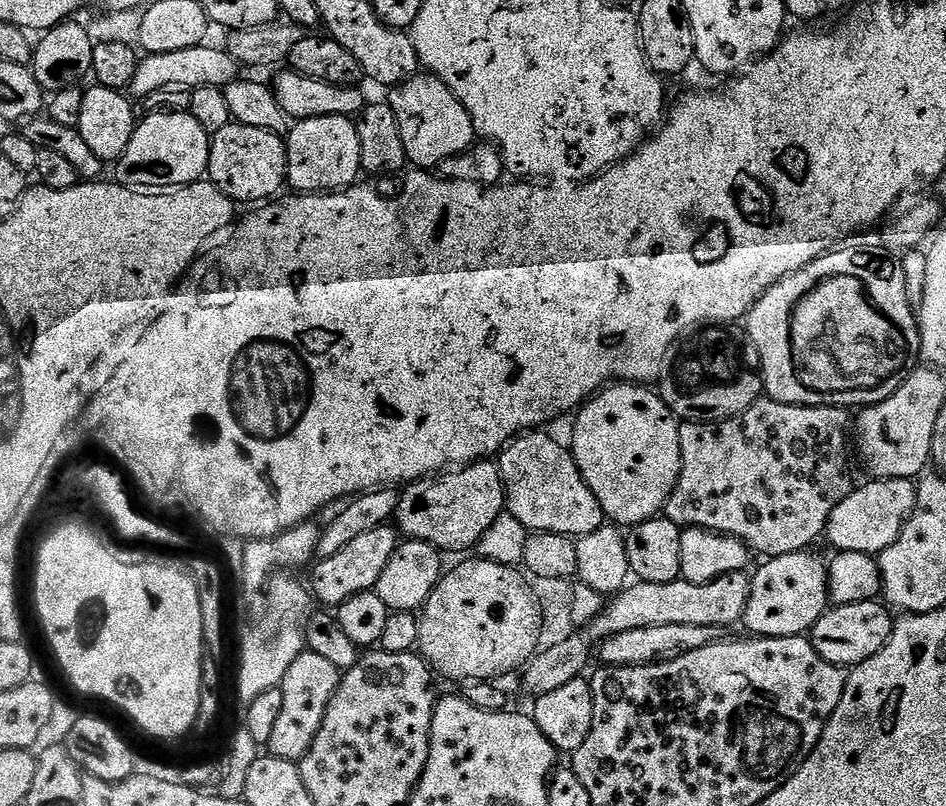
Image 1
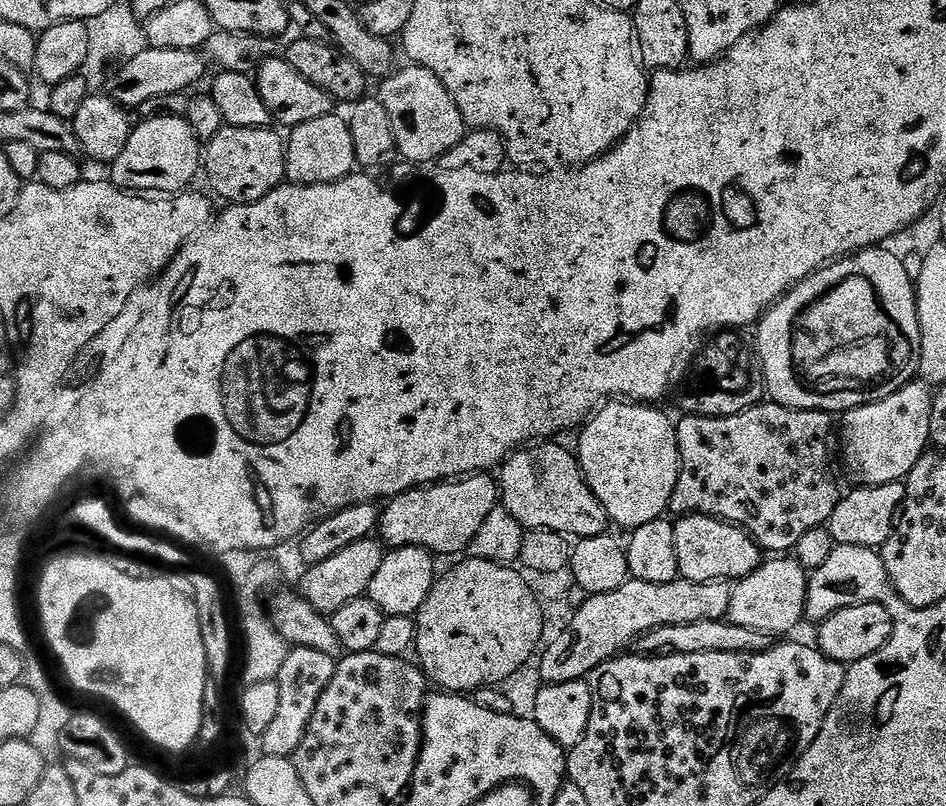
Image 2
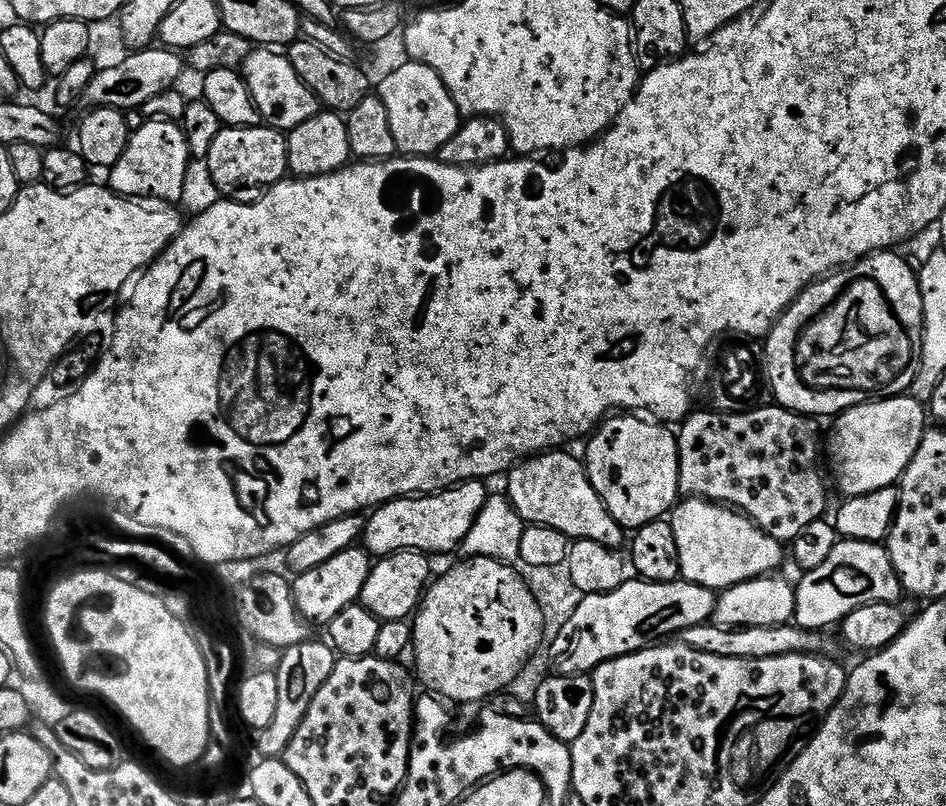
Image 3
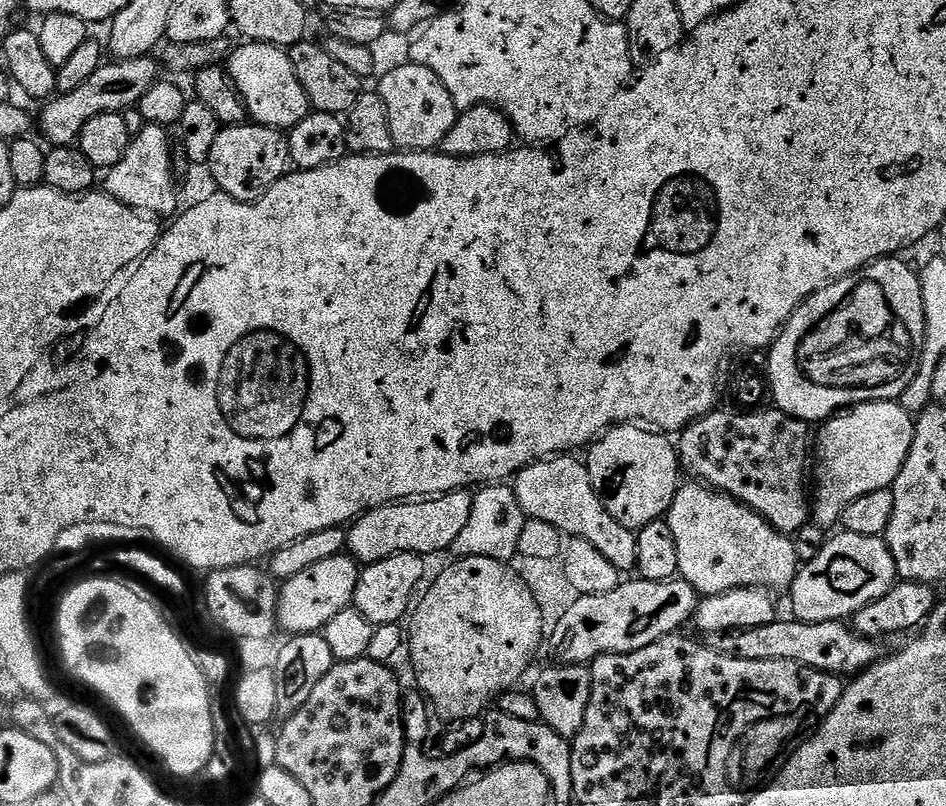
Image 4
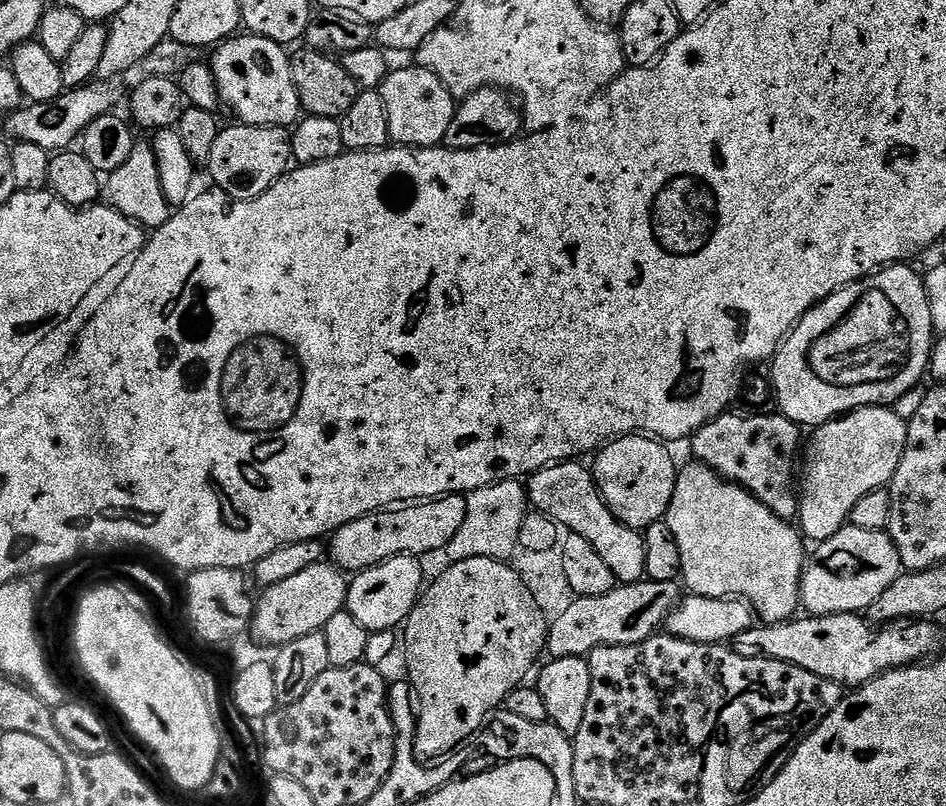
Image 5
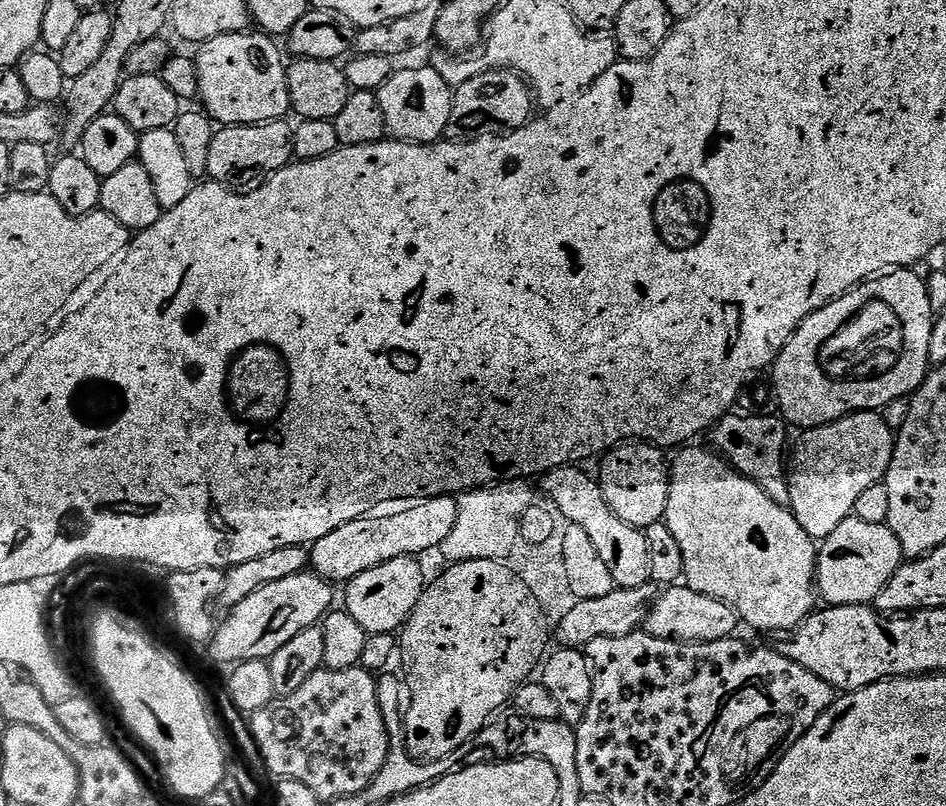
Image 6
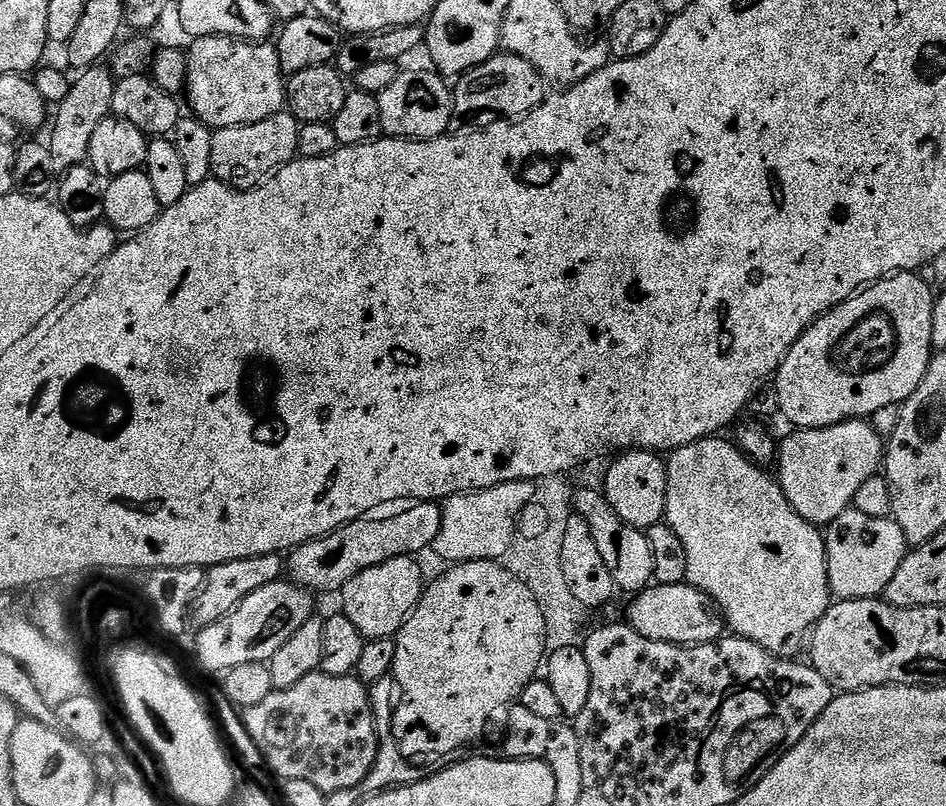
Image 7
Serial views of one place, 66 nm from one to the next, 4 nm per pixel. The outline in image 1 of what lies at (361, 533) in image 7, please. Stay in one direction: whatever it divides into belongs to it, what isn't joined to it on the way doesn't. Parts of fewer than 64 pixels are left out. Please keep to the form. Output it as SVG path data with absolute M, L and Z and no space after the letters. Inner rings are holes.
M477 462L461 467L459 470L448 470L431 478L415 481L399 493L400 501L394 517L395 527L401 537L409 540L421 540L433 544L441 553L464 552L475 549L476 543L494 526L494 522L506 510L504 499L504 480L499 467L492 462Z

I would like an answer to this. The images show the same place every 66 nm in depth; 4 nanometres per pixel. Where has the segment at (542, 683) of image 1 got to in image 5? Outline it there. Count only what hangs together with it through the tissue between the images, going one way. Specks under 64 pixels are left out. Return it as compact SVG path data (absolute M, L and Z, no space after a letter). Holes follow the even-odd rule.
M647 578L638 584L620 584L612 591L601 596L582 596L576 598L570 610L562 618L551 621L548 630L547 651L553 657L558 656L582 656L602 646L626 646L637 644L643 640L649 640L651 636L657 635L665 627L668 615L676 608L682 599L682 588L676 582L654 582Z

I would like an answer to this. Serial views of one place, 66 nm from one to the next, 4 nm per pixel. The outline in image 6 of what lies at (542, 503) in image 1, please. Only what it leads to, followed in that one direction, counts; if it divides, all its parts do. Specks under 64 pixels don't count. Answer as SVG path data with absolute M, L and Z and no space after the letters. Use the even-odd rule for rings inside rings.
M569 466L567 468L555 468L553 472L543 473L544 492L552 499L551 507L561 517L564 515L568 524L582 526L582 531L590 537L590 543L593 544L594 550L598 550L598 558L602 558L602 562L606 562L606 567L610 569L610 578L614 578L617 588L645 587L651 581L652 575L650 574L650 546L646 546L643 531L622 522L622 518L618 518L618 514L614 514L614 510L610 510L599 483L593 477L591 480L582 469L583 467L580 466Z

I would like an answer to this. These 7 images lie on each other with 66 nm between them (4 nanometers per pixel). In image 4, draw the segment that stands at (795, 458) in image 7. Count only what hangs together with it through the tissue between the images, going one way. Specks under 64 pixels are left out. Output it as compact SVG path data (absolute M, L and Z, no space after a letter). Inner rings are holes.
M871 400L868 404L858 404L829 419L823 425L820 437L814 440L814 472L816 468L816 488L814 484L814 503L810 508L810 516L824 528L837 527L840 515L862 494L874 494L874 490L891 488L898 478L902 466L906 462L906 454L910 454L910 446L914 442L916 421L913 413L902 410L895 400Z

